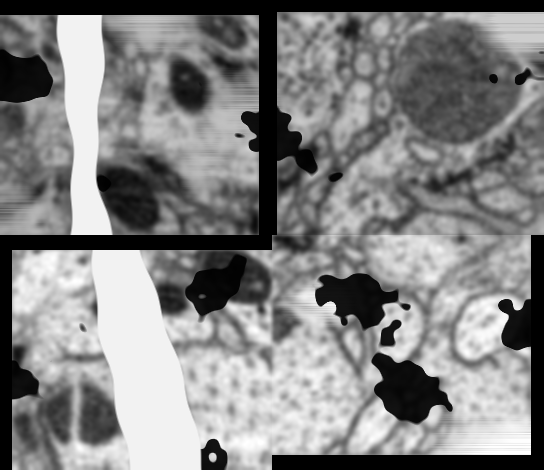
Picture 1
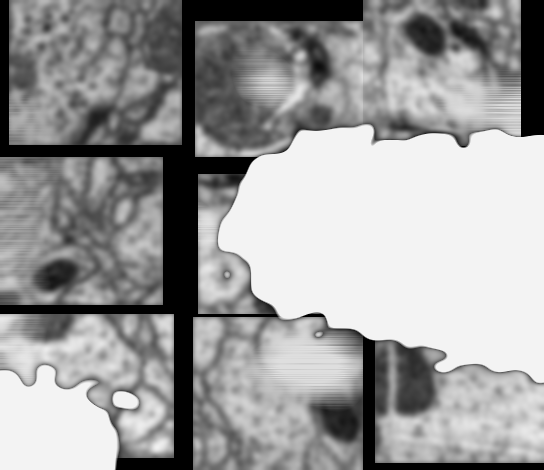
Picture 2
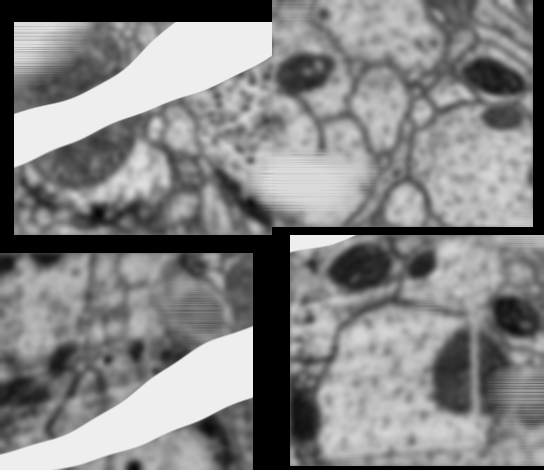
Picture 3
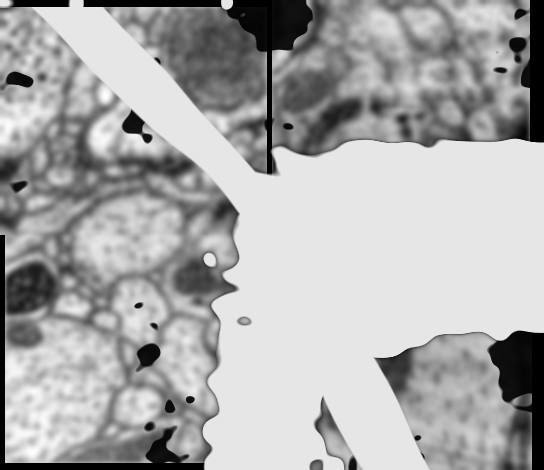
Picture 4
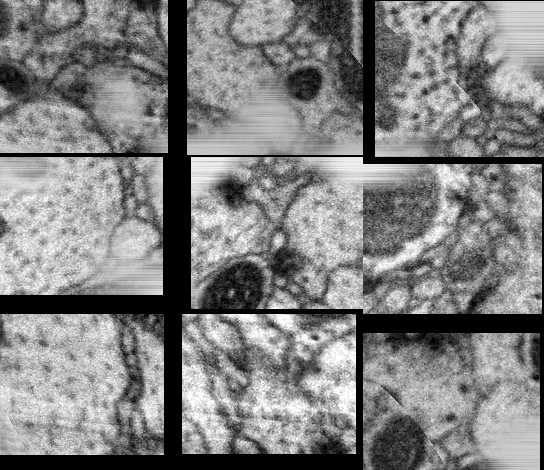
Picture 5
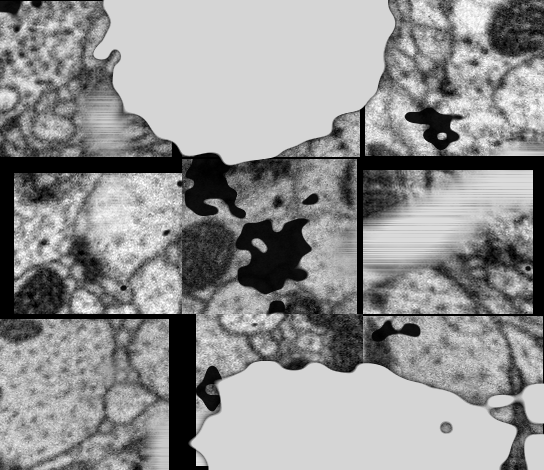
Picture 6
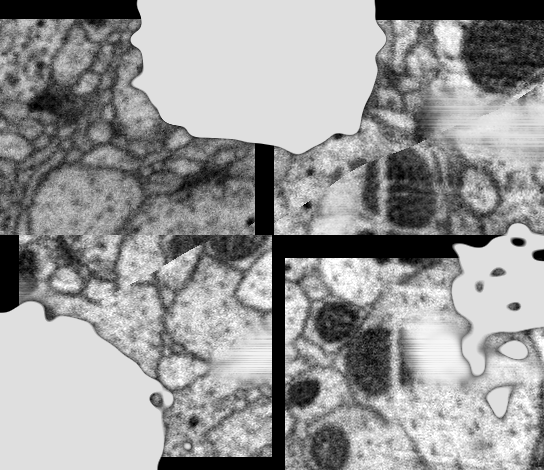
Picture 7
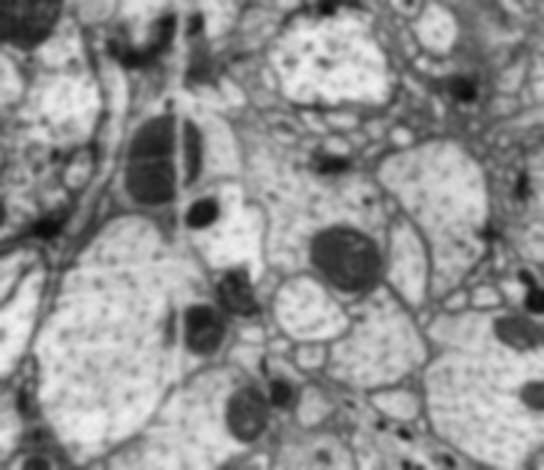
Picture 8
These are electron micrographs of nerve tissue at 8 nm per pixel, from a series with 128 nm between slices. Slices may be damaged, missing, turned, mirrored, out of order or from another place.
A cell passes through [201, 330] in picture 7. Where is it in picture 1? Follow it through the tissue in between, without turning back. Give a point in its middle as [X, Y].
[488, 420]

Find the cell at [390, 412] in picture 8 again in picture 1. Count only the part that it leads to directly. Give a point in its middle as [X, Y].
[373, 425]

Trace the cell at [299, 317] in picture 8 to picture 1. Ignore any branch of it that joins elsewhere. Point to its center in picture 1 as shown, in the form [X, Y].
[490, 323]

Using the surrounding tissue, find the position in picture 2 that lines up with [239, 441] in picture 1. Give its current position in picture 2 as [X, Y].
[489, 426]

